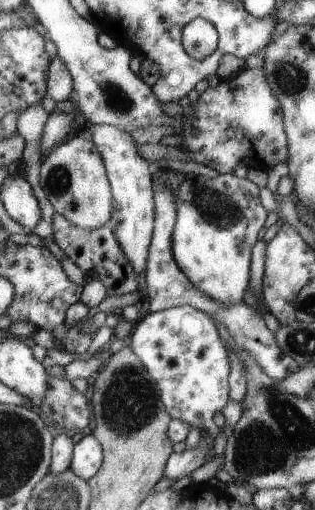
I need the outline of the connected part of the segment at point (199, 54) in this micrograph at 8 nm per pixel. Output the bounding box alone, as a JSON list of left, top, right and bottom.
[182,17,220,60]

